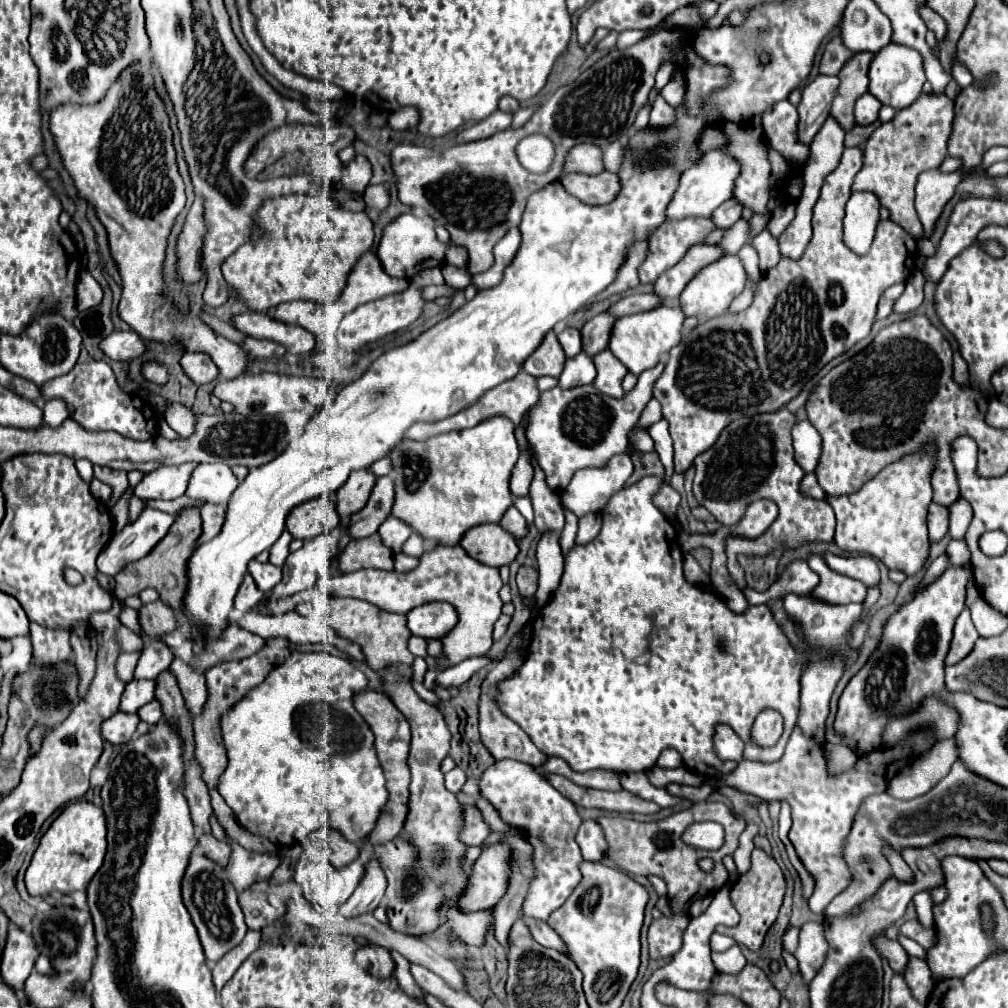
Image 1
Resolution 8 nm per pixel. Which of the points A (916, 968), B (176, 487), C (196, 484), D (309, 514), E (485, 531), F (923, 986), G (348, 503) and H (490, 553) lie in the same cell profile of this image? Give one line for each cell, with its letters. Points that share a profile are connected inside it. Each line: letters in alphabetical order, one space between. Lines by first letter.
A F
B
C
D
E H
G

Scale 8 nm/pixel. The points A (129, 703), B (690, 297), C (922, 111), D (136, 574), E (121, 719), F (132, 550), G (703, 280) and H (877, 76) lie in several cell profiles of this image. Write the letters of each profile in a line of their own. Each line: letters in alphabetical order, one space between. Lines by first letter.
A
B G
C
D
E
F
H

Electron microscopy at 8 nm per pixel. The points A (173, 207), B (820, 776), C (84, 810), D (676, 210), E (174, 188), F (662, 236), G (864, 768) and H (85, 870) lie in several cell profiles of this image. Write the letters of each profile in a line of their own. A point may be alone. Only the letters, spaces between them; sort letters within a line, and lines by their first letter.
A E
B G
C H
D
F

